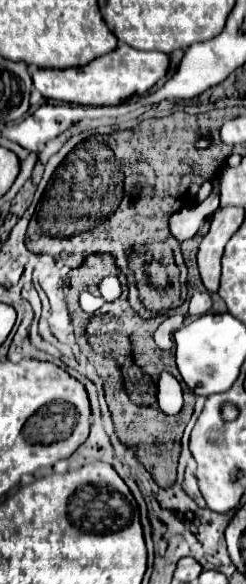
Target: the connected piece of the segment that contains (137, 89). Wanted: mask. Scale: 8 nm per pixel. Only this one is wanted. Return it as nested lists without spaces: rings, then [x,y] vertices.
[[[120,43],[118,49],[90,61],[84,67],[38,69],[32,75],[34,87],[48,99],[84,106],[116,106],[132,95],[148,93],[170,69],[170,57],[160,51],[138,51]]]

